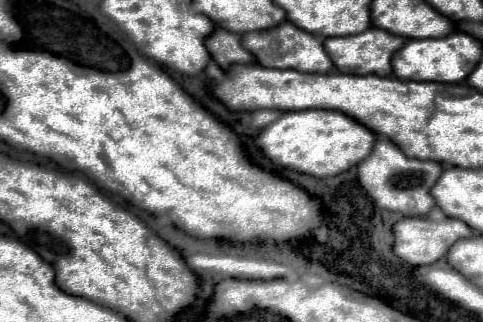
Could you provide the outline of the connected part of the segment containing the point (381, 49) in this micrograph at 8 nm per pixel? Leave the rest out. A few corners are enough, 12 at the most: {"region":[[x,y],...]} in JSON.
{"region":[[367,29],[327,37],[339,73],[391,75],[403,37]]}

